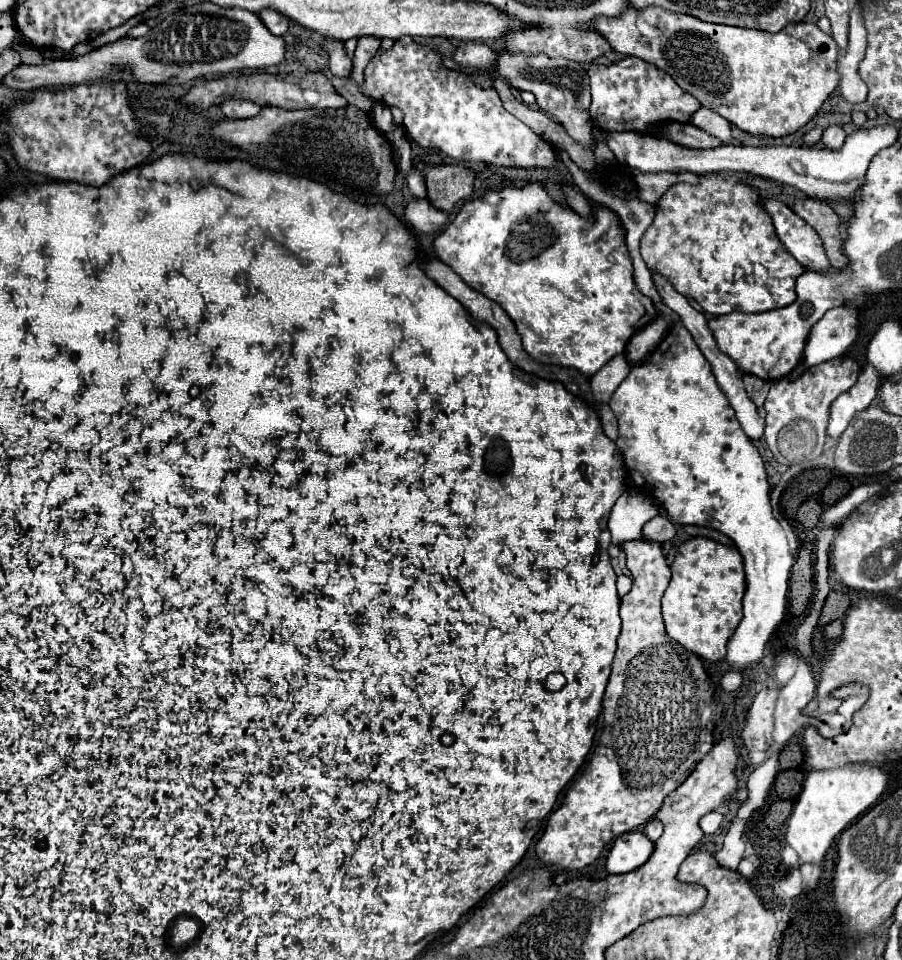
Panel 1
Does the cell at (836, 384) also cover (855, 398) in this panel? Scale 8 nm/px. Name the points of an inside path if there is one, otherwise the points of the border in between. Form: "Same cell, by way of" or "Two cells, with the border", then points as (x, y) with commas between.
Two cells, with the border (827, 429), (828, 419), (830, 418), (830, 405), (837, 396), (850, 390), (857, 383), (862, 367)

